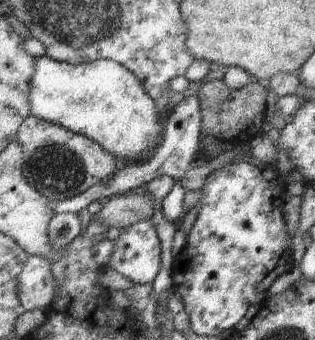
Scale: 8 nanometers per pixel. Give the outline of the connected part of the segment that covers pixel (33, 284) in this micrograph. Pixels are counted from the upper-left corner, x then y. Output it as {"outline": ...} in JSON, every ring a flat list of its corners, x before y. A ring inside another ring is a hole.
{"outline":[[29,256,18,276,17,296,25,311,47,311,55,298,55,279,50,262,40,256]]}

